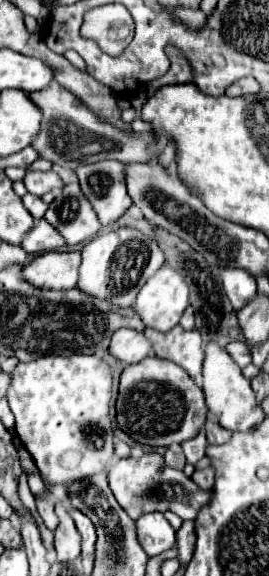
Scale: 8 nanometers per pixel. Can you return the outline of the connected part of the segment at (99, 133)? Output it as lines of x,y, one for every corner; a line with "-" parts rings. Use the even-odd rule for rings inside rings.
51,80
43,90
31,92
29,98
35,102
35,106
39,106
43,114
41,130
35,136
35,142
31,142
31,146
37,150
39,158
51,160
55,166
77,170
83,164
93,164
107,158
115,158
123,164
147,162
151,158
147,148
149,144
153,144
153,136
147,140
137,138
135,134
125,134
101,122
95,114
91,114
91,110
87,110
81,100
77,100
75,94
65,90
57,80

